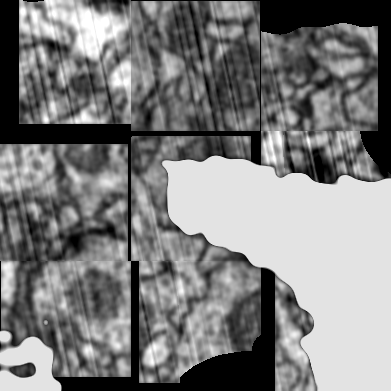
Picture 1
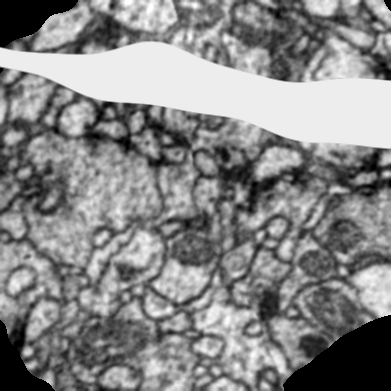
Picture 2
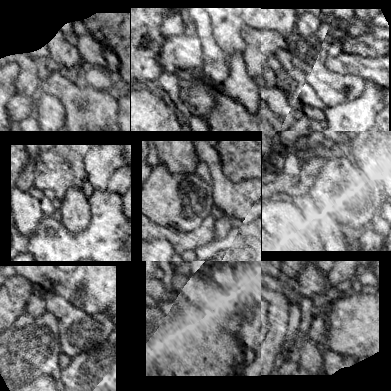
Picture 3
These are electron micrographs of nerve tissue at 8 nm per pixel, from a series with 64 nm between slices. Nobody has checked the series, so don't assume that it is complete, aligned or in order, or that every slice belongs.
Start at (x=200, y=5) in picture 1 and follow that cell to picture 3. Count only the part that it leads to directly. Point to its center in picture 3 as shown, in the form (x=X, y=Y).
(x=148, y=118)

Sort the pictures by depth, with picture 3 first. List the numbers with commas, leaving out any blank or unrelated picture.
3, 2, 1

